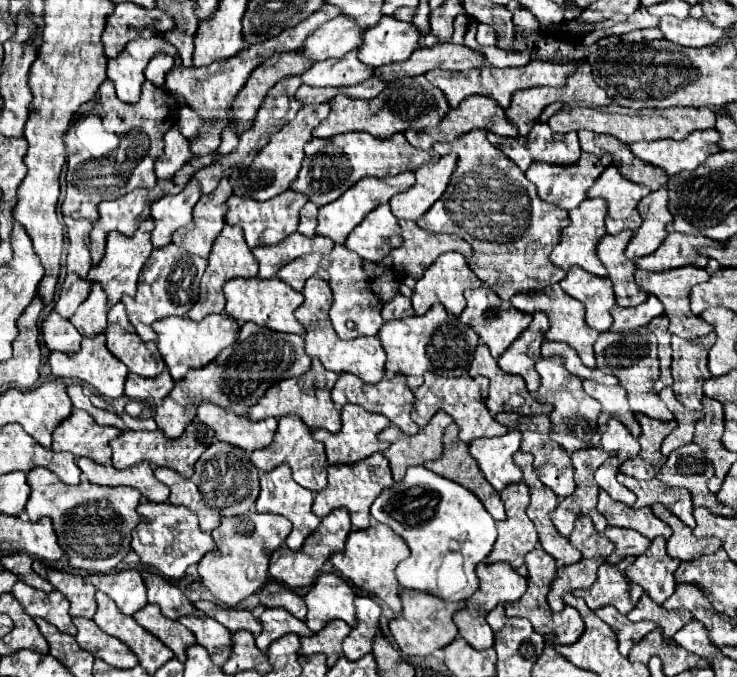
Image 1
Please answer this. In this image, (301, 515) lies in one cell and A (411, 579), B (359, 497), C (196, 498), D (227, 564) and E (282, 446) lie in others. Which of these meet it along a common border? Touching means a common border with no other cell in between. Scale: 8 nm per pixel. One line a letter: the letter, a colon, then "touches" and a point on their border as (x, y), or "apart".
A: apart
B: touches (312, 509)
C: touches (258, 491)
D: touches (282, 516)
E: touches (292, 476)

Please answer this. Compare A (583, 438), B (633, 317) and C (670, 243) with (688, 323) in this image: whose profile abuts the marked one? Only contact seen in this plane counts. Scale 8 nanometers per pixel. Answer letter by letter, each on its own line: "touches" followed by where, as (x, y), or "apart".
A: apart
B: touches (658, 300)
C: touches (665, 270)

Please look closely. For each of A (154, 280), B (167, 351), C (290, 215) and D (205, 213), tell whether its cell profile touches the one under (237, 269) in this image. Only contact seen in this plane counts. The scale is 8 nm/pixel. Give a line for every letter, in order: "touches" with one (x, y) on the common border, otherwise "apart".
A: touches (199, 288)
B: touches (204, 317)
C: touches (242, 232)
D: touches (214, 241)

